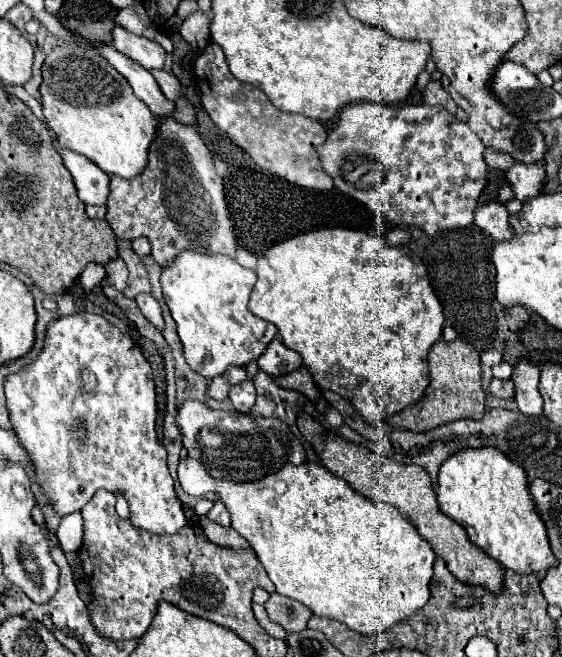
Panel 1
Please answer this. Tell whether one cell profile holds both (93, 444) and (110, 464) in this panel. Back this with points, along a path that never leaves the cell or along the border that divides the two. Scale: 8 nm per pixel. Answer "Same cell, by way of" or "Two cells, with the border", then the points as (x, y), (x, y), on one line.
Same cell, by way of (97, 468), (109, 465)

